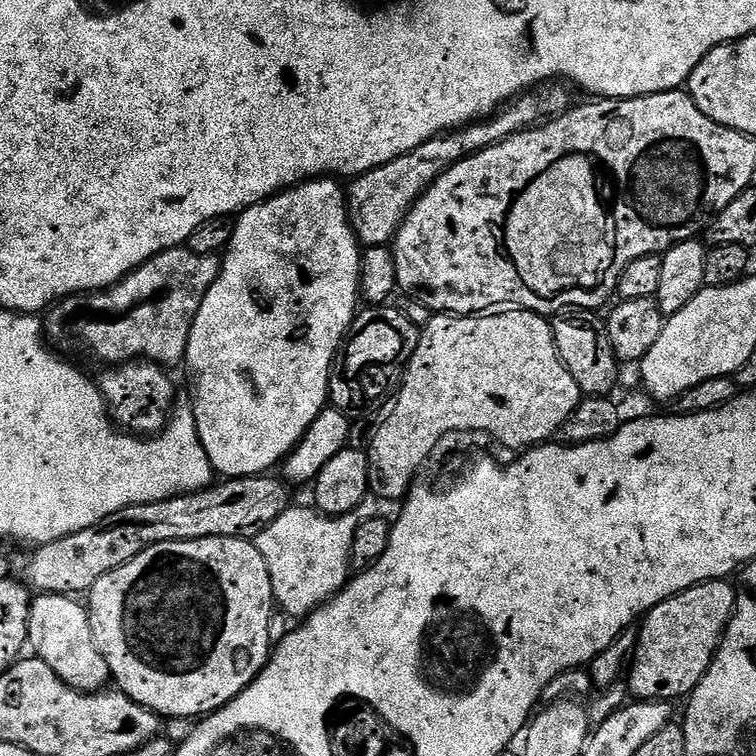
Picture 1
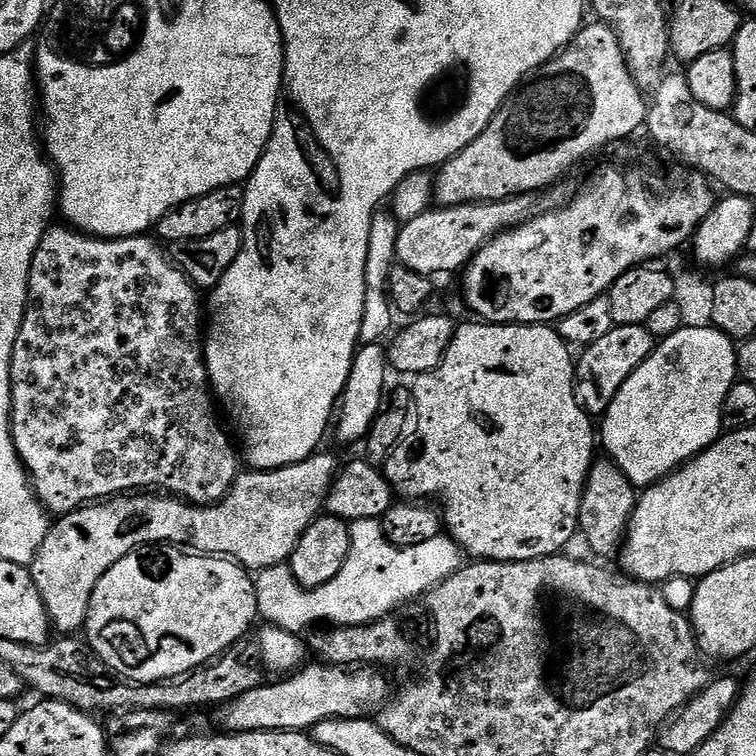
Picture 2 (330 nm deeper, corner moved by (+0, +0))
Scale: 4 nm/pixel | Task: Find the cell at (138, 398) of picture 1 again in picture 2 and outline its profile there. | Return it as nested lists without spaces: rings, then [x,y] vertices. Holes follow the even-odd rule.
[[[49,226],[45,230],[42,242],[38,242],[38,250],[32,255],[28,279],[28,311],[25,312],[24,321],[18,330],[10,362],[12,437],[16,453],[24,463],[37,500],[56,518],[65,516],[76,508],[83,508],[85,504],[132,494],[137,490],[159,490],[190,504],[216,504],[232,489],[242,464],[238,459],[237,445],[234,440],[232,445],[231,438],[224,433],[224,428],[216,417],[218,408],[208,383],[208,368],[204,364],[202,296],[200,300],[201,293],[197,285],[172,263],[165,249],[151,235],[101,240],[99,236],[89,236],[87,232],[80,232],[71,226],[56,227]]]

